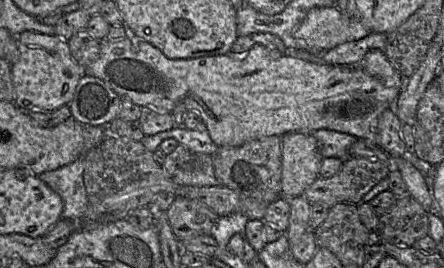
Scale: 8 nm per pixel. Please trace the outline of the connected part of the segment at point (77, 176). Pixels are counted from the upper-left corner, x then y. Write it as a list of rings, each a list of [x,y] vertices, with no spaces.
[[[79,157],[58,169],[44,172],[38,177],[56,192],[63,201],[62,219],[86,219],[88,197],[83,180],[84,159]]]

